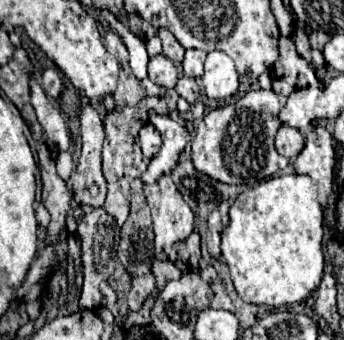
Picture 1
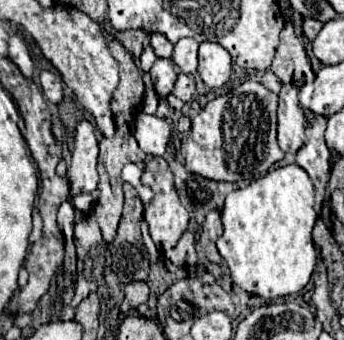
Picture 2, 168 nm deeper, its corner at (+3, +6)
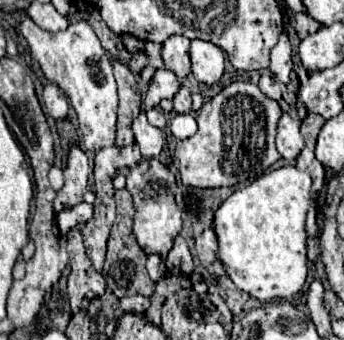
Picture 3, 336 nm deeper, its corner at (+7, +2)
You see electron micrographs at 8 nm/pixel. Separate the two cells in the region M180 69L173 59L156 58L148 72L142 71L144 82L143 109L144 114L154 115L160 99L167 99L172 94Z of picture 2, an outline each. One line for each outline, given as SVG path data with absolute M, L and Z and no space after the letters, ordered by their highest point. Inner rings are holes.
M156 58L153 67L149 70L151 81L160 95L160 99L167 99L172 94L175 81L180 73L180 69L175 65L173 59Z
M142 71L142 80L144 82L143 109L144 114L154 115L160 103L160 95L157 94L155 86L151 81L151 75Z

